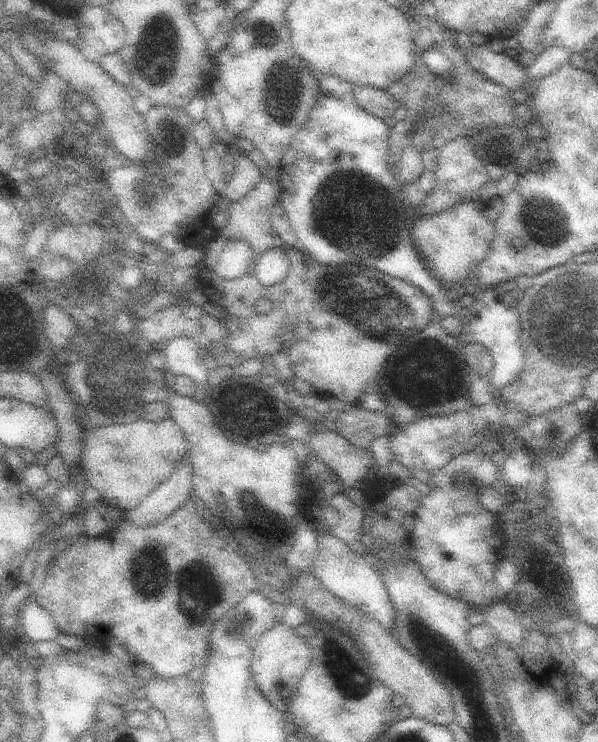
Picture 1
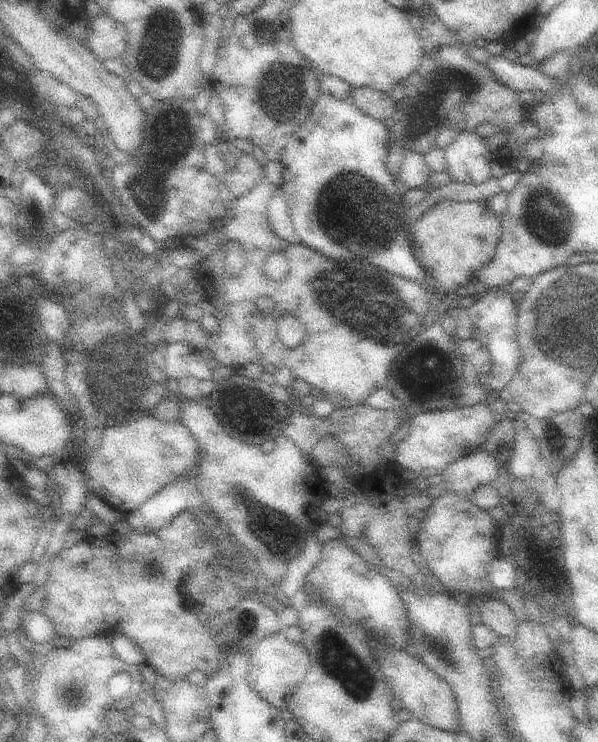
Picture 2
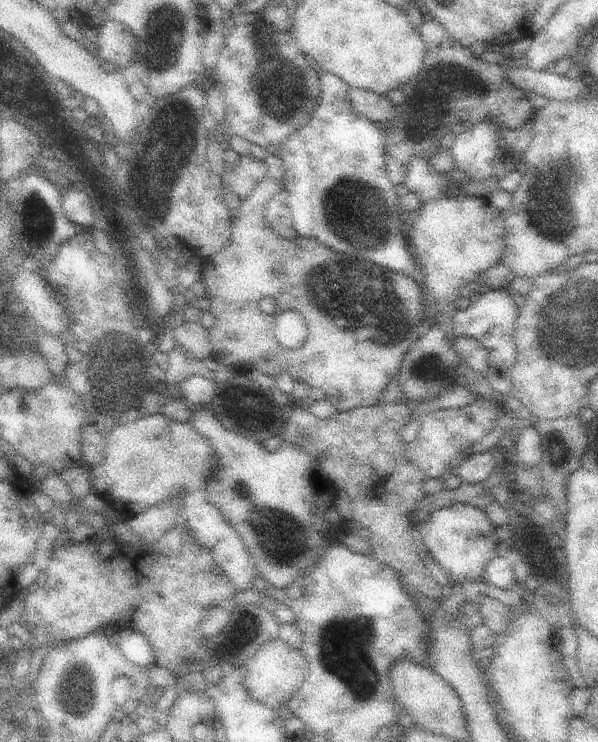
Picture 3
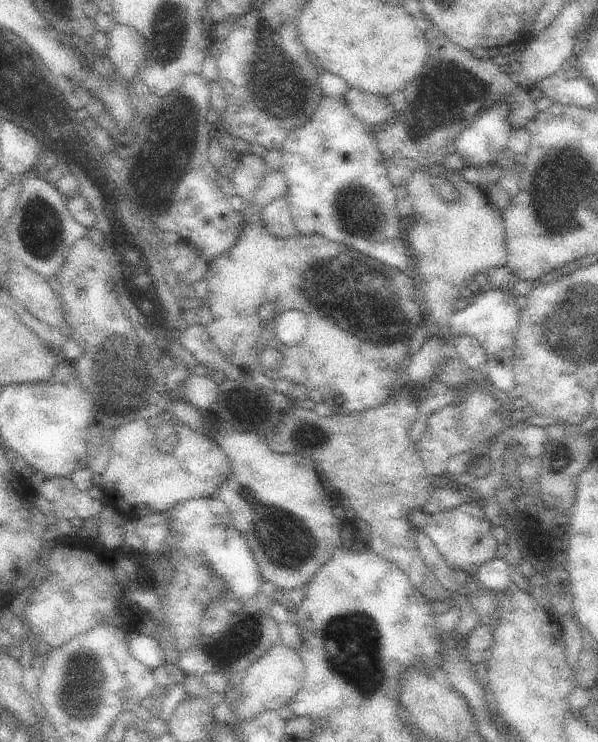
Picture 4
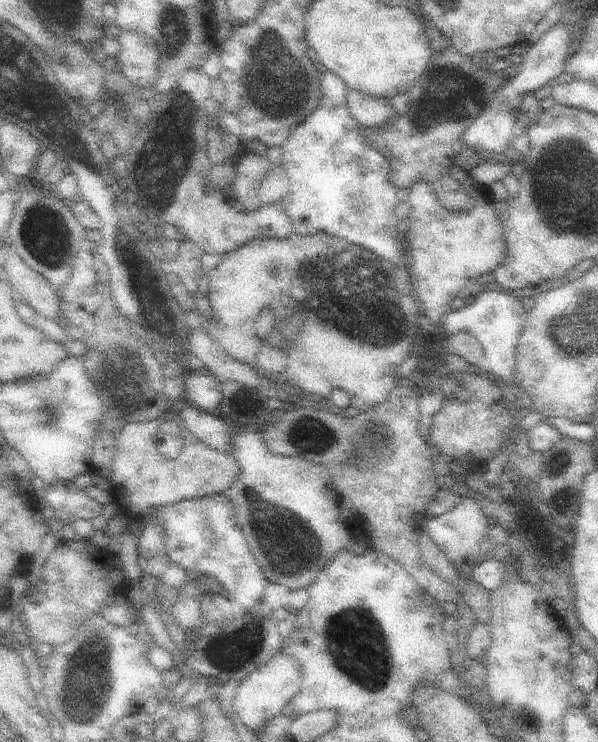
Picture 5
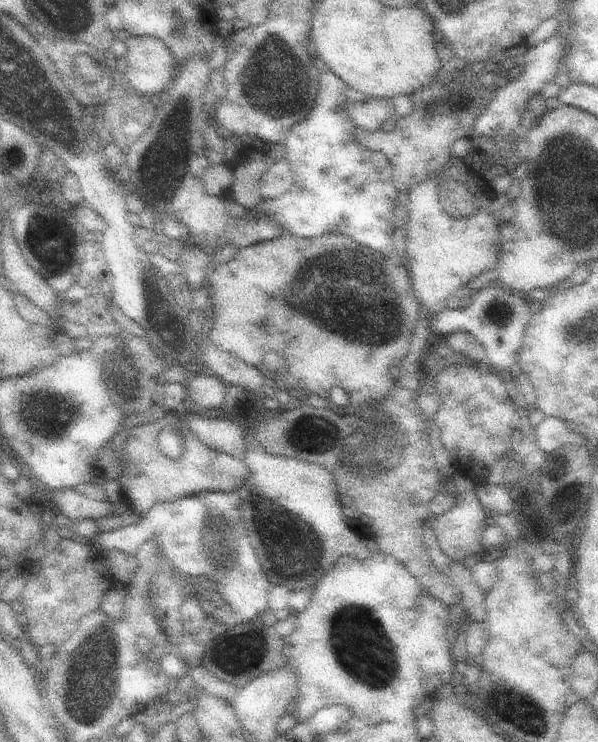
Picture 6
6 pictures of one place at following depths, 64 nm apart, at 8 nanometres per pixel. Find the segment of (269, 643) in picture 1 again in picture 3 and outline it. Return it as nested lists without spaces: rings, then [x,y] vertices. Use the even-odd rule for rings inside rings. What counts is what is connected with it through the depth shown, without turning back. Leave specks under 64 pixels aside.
[[[267,640],[265,644],[261,644],[261,648],[257,650],[257,654],[253,656],[251,662],[247,662],[247,678],[245,678],[245,688],[251,692],[253,698],[257,698],[261,704],[265,704],[267,708],[277,710],[279,706],[287,706],[287,702],[293,698],[293,694],[301,688],[309,664],[307,658],[303,656],[303,652],[297,648],[291,648],[289,644],[285,644],[283,640]]]

